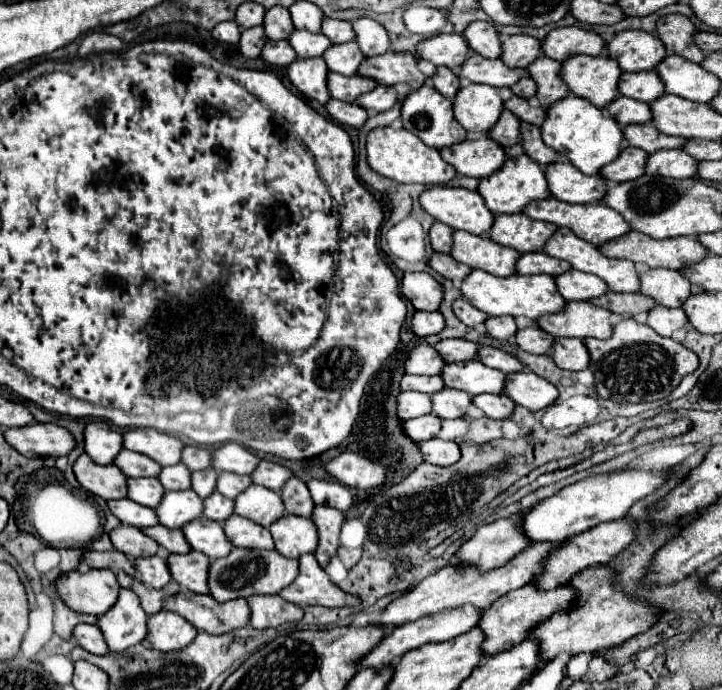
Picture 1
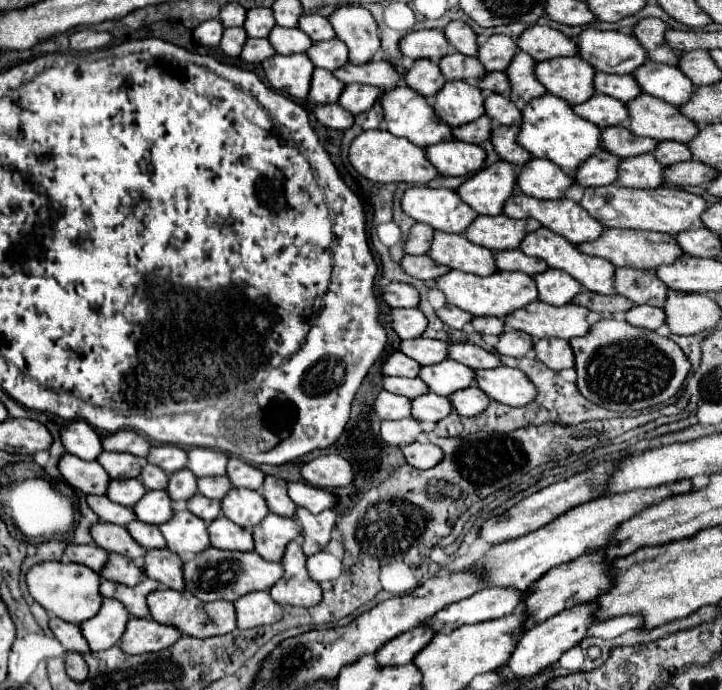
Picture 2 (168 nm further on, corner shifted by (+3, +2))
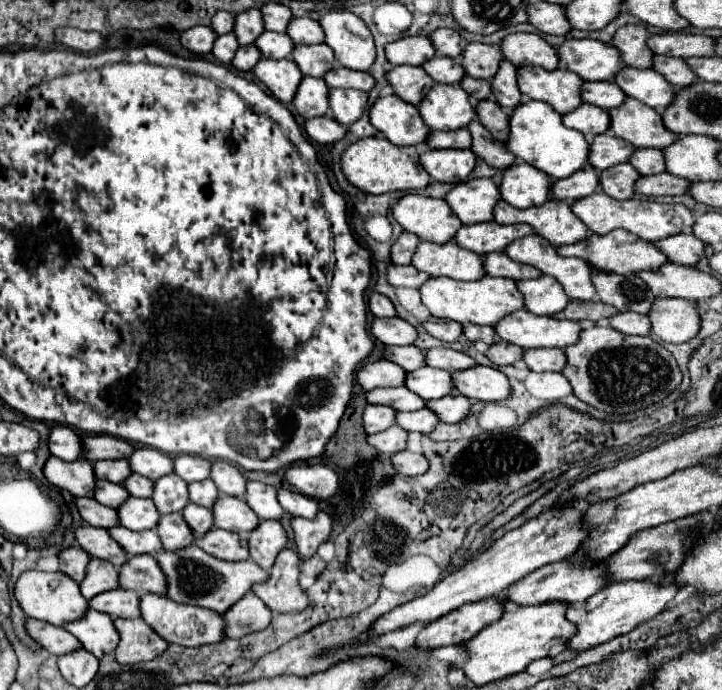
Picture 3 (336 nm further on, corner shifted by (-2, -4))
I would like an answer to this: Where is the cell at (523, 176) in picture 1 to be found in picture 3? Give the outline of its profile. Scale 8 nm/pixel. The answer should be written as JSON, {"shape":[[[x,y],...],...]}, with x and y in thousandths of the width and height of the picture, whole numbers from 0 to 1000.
{"shape":[[[683,259],[641,262],[616,283],[619,297],[636,317],[641,317],[641,326],[680,320],[683,300],[691,288],[691,271]]]}

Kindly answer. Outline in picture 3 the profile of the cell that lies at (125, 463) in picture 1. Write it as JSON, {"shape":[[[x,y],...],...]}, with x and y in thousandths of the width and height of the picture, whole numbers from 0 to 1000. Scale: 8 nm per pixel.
{"shape":[[[176,665],[132,668],[129,683],[132,683],[134,694],[145,694],[154,700],[170,700],[170,694],[176,694],[176,688],[181,686],[181,680],[176,677]]]}

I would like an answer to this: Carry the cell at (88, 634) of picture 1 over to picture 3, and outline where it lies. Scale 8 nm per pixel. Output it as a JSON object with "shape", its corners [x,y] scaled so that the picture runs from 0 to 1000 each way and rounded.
{"shape":[[[37,897],[35,909],[37,909],[37,917],[43,920],[43,926],[48,926],[71,949],[82,952],[87,946],[112,941],[112,932],[87,909],[76,909],[71,903],[60,903],[51,897]]]}

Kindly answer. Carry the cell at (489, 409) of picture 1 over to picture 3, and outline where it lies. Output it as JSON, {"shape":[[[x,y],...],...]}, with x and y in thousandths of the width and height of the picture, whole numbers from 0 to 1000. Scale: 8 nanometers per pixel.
{"shape":[[[625,570],[625,572],[616,572],[611,578],[589,581],[589,590],[597,593],[608,604],[608,610],[633,613],[633,610],[647,604],[652,584],[650,584],[647,575],[641,575],[636,570]]]}

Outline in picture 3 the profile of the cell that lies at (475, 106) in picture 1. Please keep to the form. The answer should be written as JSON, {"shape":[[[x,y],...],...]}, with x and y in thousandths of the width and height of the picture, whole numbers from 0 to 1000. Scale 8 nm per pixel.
{"shape":[[[600,123],[578,158],[594,187],[611,190],[639,187],[658,170],[650,138],[636,123]]]}

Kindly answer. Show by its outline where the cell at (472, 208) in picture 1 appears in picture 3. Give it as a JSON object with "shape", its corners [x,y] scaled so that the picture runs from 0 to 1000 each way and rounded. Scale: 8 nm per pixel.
{"shape":[[[580,280],[558,283],[544,300],[544,314],[558,335],[597,352],[625,349],[630,335],[639,329],[639,320],[627,306],[622,306],[614,288],[589,286]]]}

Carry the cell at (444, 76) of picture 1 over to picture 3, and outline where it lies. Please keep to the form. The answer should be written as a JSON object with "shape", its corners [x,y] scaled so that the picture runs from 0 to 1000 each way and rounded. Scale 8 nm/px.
{"shape":[[[569,94],[544,97],[533,109],[533,114],[542,123],[544,135],[569,152],[578,152],[580,143],[586,143],[586,135],[591,135],[594,126],[600,123],[600,114],[583,97]]]}

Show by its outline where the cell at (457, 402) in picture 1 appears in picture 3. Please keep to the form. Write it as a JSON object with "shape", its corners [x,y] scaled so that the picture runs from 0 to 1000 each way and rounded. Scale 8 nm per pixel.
{"shape":[[[591,590],[572,596],[572,599],[547,599],[547,616],[561,625],[578,625],[578,628],[597,628],[608,607],[591,596]]]}

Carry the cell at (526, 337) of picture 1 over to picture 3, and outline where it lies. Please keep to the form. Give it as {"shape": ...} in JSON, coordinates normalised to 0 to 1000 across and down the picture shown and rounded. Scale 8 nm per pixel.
{"shape":[[[686,491],[686,497],[675,506],[672,514],[686,529],[711,529],[716,520],[724,517],[724,506],[705,500],[705,497],[697,497],[694,491]]]}

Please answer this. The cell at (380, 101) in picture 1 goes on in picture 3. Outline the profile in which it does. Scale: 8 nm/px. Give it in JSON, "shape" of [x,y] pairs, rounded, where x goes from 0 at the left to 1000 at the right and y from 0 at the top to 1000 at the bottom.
{"shape":[[[456,129],[456,158],[464,175],[472,181],[486,181],[503,167],[508,152],[508,135],[503,132],[475,132],[475,129]]]}

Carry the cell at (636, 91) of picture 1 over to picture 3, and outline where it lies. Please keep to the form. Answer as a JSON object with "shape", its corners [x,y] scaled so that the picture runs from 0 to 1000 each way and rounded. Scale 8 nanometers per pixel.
{"shape":[[[830,117],[830,120],[807,120],[805,126],[805,146],[816,152],[827,152],[832,158],[846,158],[857,155],[863,149],[866,138],[852,126],[846,117]]]}

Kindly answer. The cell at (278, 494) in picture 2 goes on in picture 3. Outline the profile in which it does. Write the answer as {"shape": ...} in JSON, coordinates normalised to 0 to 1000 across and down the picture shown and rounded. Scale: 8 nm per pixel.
{"shape":[[[342,697],[342,714],[339,714],[339,729],[350,738],[359,752],[389,752],[392,735],[386,735],[381,723],[381,706],[356,700],[356,697]]]}

